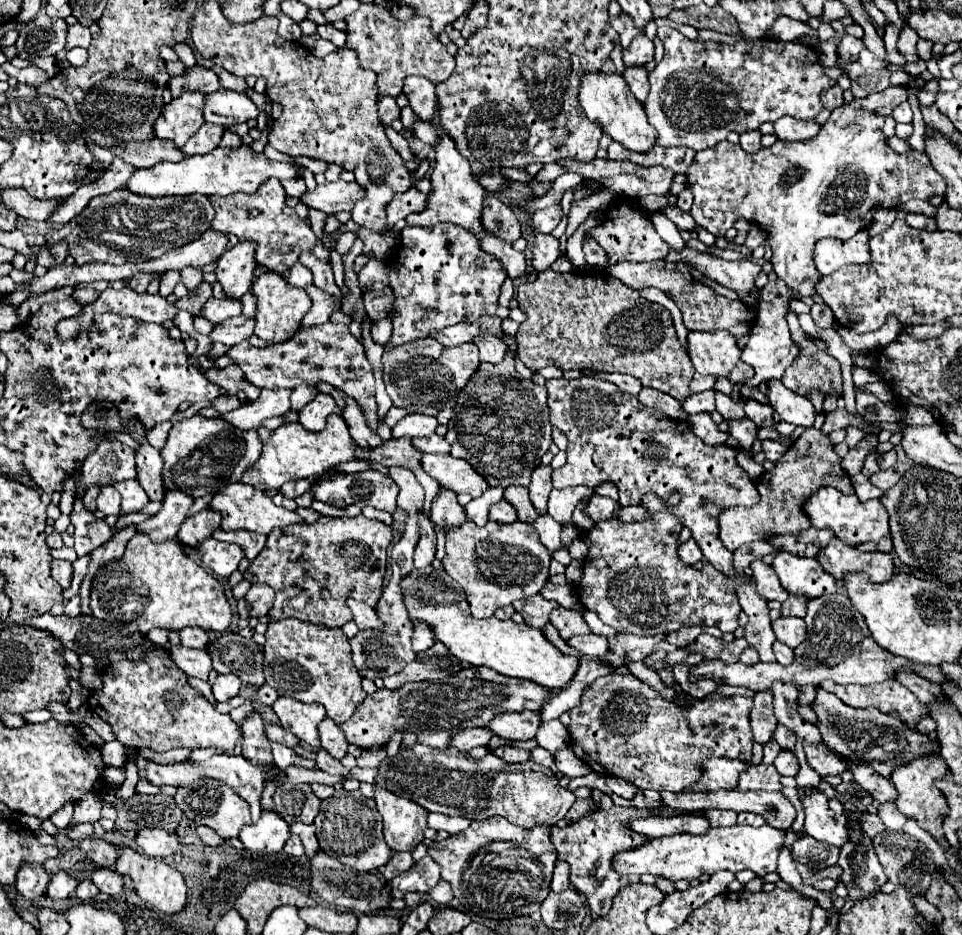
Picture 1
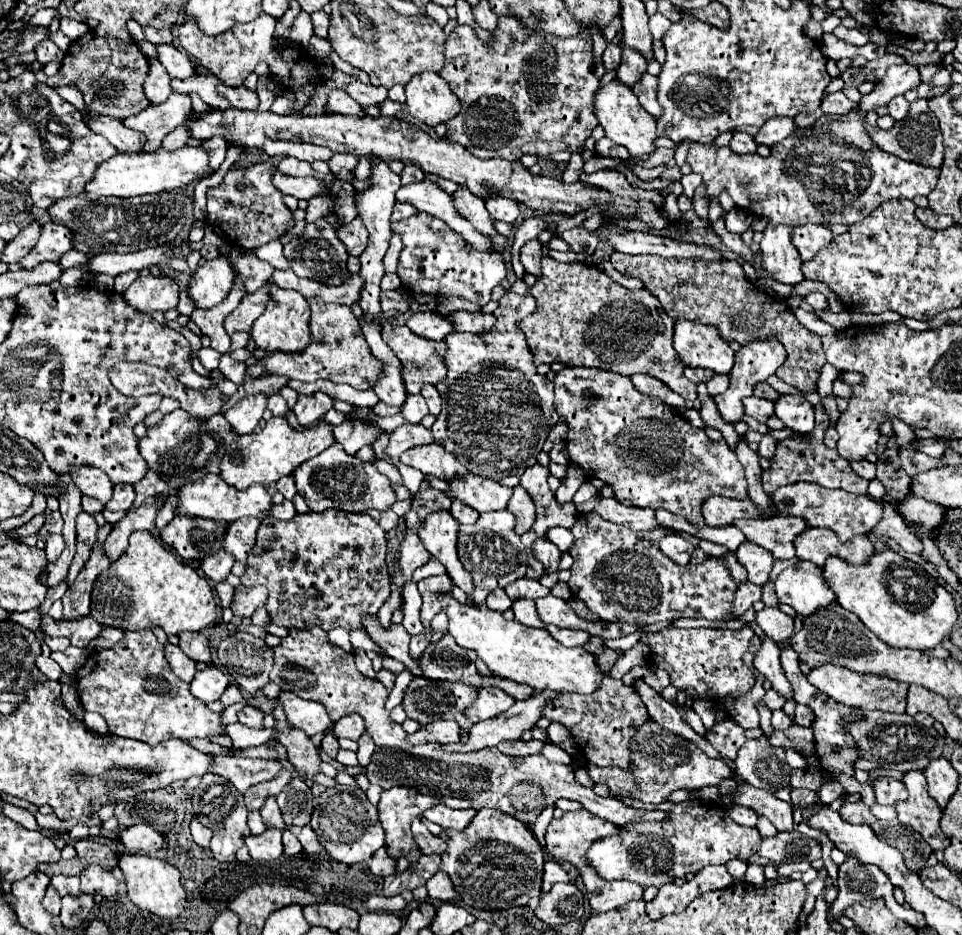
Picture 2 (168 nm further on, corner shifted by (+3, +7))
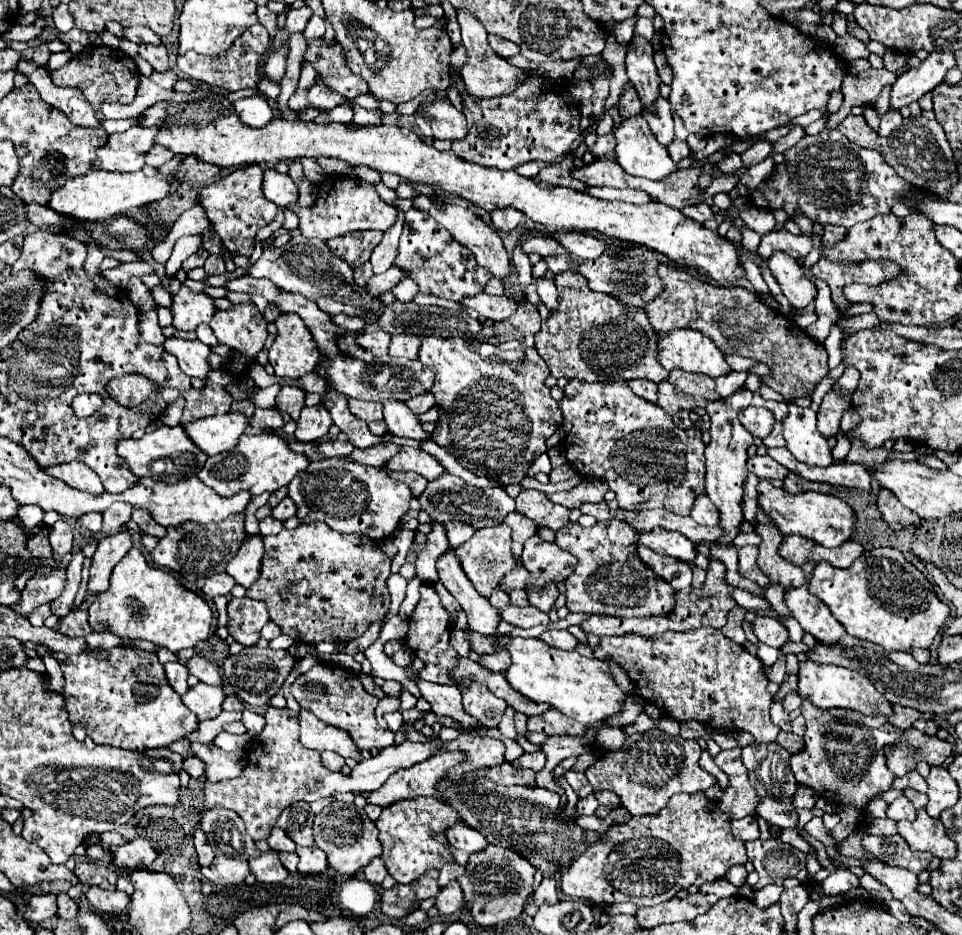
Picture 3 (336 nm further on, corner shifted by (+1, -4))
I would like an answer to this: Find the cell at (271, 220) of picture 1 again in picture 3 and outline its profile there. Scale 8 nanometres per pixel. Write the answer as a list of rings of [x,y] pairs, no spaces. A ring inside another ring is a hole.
[[[260,165],[240,167],[230,175],[222,177],[218,183],[212,183],[200,191],[200,205],[204,207],[208,219],[212,221],[216,233],[220,235],[224,247],[230,253],[250,257],[254,251],[252,237],[260,227],[268,225],[278,213],[278,207],[272,201],[268,201],[262,193],[262,175],[264,169]]]

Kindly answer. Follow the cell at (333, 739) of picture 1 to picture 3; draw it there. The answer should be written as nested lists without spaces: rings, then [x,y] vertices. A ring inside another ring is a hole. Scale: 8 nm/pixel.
[[[326,751],[326,753],[322,753],[322,765],[324,765],[326,769],[330,769],[330,771],[340,771],[346,763],[344,763],[344,759],[342,759],[338,753]]]

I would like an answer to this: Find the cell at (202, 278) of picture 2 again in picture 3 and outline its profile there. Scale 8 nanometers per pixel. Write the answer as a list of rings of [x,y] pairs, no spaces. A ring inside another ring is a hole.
[[[182,285],[180,293],[174,295],[172,325],[178,331],[196,331],[198,325],[210,323],[214,313],[216,313],[216,307],[212,303],[212,297],[204,293],[192,293],[188,287]]]

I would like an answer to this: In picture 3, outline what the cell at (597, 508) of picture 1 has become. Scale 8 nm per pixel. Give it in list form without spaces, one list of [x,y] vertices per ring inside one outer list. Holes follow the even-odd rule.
[[[656,527],[654,531],[640,535],[640,541],[646,547],[650,547],[654,553],[660,553],[660,555],[666,555],[666,557],[674,557],[674,559],[684,561],[684,563],[688,563],[692,567],[696,565],[694,563],[694,559],[696,559],[696,547],[682,533],[666,531],[666,529]]]

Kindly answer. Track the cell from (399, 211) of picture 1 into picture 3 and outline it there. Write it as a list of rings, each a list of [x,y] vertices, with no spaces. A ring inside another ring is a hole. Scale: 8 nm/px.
[[[424,195],[414,197],[414,207],[416,207],[416,209],[422,209],[422,211],[428,213],[430,217],[434,217],[434,219],[438,221],[438,225],[442,225],[444,229],[448,229],[448,231],[452,233],[452,237],[454,237],[460,245],[464,245],[464,247],[468,247],[468,249],[472,251],[472,255],[474,255],[474,259],[478,261],[478,265],[486,267],[496,279],[504,279],[504,277],[510,275],[510,271],[512,271],[512,261],[510,261],[510,257],[508,257],[506,249],[504,249],[502,239],[500,239],[498,233],[496,233],[488,223],[484,223],[484,219],[482,219],[480,215],[476,215],[472,209],[460,207],[460,205],[454,205],[454,203],[444,203],[444,207],[436,207],[434,201],[432,201],[430,197],[424,197]]]

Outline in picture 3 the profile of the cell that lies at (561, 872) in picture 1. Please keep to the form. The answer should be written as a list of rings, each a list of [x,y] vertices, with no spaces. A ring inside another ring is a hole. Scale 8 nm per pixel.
[[[550,877],[542,879],[540,887],[538,887],[538,889],[534,891],[534,895],[532,895],[532,901],[534,901],[536,905],[544,905],[544,903],[554,905],[554,903],[558,903],[558,901],[560,901],[560,895],[558,895],[558,885],[556,885],[556,881],[550,879]]]

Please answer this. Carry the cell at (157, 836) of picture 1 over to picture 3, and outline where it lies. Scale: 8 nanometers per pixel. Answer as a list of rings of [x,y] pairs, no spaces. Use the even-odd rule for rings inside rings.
[[[134,839],[126,845],[120,845],[114,851],[114,865],[124,867],[128,871],[134,869],[146,869],[156,859],[156,851],[150,847],[146,839]]]

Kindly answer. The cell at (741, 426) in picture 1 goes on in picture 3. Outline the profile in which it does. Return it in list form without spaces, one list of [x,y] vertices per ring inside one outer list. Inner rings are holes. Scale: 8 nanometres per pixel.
[[[758,509],[758,525],[756,531],[762,535],[760,553],[758,553],[758,567],[770,579],[770,585],[780,585],[786,591],[800,587],[806,583],[806,575],[800,567],[784,561],[778,555],[778,547],[782,543],[782,533],[776,525],[768,521],[768,517]]]

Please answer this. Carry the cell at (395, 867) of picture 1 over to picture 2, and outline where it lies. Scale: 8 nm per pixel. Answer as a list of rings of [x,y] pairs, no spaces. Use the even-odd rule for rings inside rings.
[[[380,848],[380,850],[372,856],[368,868],[370,868],[370,872],[376,874],[376,876],[388,876],[388,874],[394,874],[394,872],[396,872],[396,860],[392,860],[392,856],[386,852],[386,848]]]

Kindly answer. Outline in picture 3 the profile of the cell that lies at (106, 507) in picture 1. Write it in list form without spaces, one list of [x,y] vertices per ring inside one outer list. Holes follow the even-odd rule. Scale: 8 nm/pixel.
[[[82,461],[52,465],[50,469],[44,469],[44,471],[74,489],[80,489],[80,491],[86,491],[92,495],[100,495],[104,491],[102,483],[98,481],[98,475],[90,467],[86,467]]]

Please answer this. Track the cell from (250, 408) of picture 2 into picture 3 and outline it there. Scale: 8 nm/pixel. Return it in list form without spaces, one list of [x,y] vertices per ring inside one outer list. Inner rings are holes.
[[[228,413],[228,415],[204,417],[194,423],[184,423],[182,429],[200,451],[212,457],[234,449],[246,425],[248,419],[242,413]]]

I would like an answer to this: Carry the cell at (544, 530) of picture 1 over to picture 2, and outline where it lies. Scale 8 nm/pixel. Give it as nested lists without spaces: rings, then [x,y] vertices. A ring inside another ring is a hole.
[[[546,536],[544,538],[538,538],[534,544],[532,544],[532,550],[534,550],[534,556],[536,560],[540,560],[546,568],[546,572],[556,572],[558,570],[558,560],[560,560],[560,548],[550,542]]]

